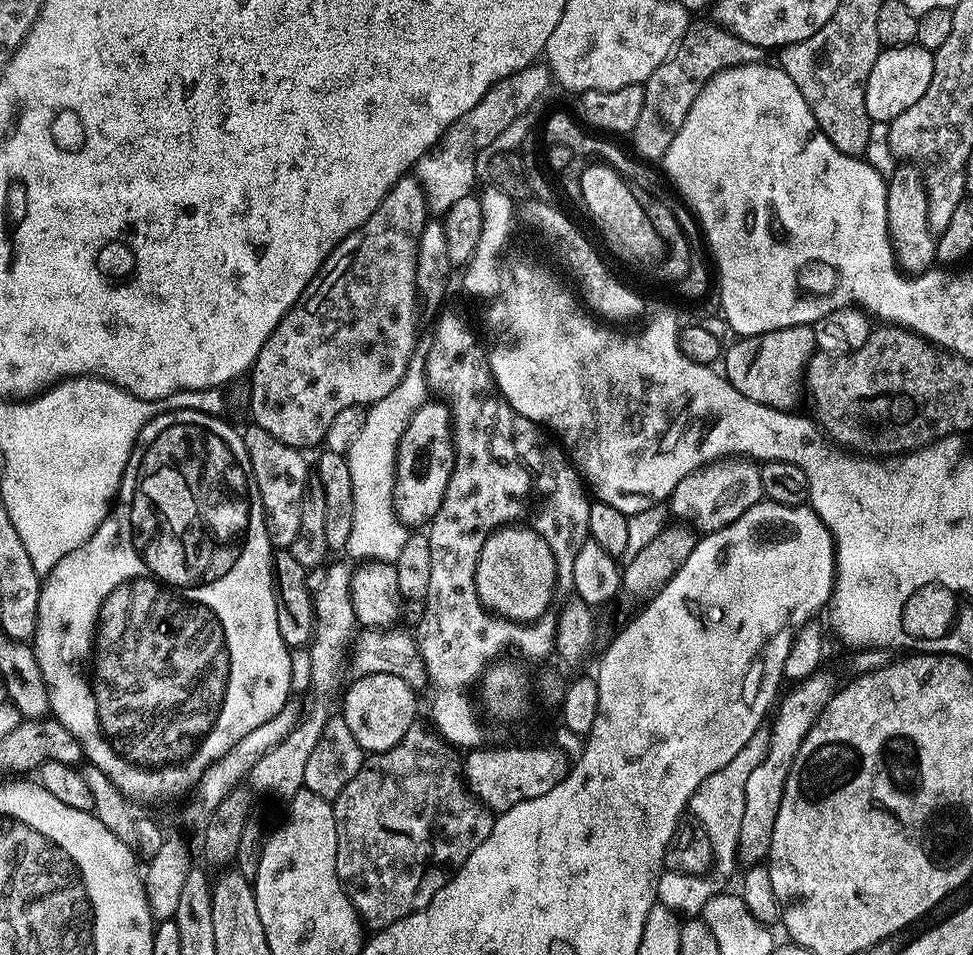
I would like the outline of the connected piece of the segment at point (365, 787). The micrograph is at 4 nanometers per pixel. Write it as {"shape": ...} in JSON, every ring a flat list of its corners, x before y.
{"shape":[[423,722,414,723,410,726,410,730,406,730,402,742,398,742,385,752,369,755,358,770,358,774,354,774,350,782,346,782,346,790,342,790,342,794,338,794,334,802,332,813,336,819,336,873,340,875,340,882,347,889,352,905,356,907,356,913,369,929,385,928,425,908,432,902,434,894,438,894,438,890,442,890,442,886,446,886,446,882,451,880,452,875,466,862,466,858,470,858,470,854,474,854,474,850,478,850,478,846,482,846,486,838,490,838,490,830,494,826,496,816,491,808,480,803,466,787,466,780,462,775,461,757,459,755,456,757,454,753,448,752,448,749,450,744,440,732,428,729]]}

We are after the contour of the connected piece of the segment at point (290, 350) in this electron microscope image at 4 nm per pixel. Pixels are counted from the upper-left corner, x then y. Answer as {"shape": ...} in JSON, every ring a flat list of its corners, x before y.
{"shape":[[413,175,404,176,363,226,328,255,304,295,280,319,250,369,251,419,278,442,301,450,323,445,330,422,346,406,373,404,398,386,412,357,412,310,418,305,416,255,429,216,420,184]]}

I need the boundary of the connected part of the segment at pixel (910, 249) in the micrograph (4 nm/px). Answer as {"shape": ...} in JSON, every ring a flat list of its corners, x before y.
{"shape":[[897,163,893,174,886,180,886,222,888,223,888,239,892,244,892,253,901,273,923,274,937,263,937,237,928,228,926,218,926,192,924,179,915,164]]}

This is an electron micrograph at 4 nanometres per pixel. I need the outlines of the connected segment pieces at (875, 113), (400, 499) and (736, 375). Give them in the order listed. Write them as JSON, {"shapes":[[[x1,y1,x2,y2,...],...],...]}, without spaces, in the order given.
{"shapes":[[[917,42,901,48,884,48,878,54,865,92,866,113,872,121,889,123,898,118,902,110,910,110,910,106,926,94,926,86,930,86,930,78,934,78,936,57,931,47,923,48,922,44]],[[441,403,424,404,418,414,410,418,410,426,406,426,396,451,396,481,392,506,396,517,409,529,420,530,432,523,438,514,438,506,442,506,442,498,446,494,455,461,451,416]],[[807,324,779,328,759,337,753,343,751,339,740,338,737,344,727,345,722,356,723,375,738,390,738,394,746,394,754,402,762,402,762,406,795,409,800,400,800,391,806,388,806,369,817,351,816,329]]]}

